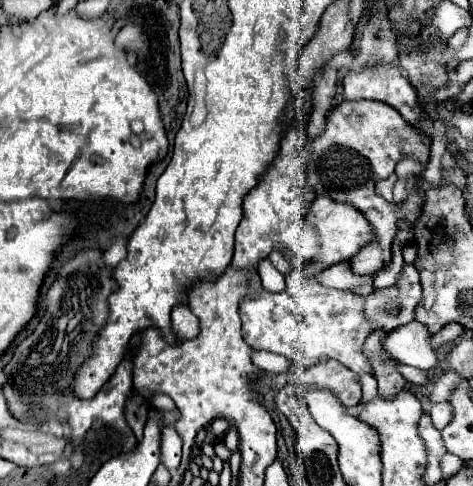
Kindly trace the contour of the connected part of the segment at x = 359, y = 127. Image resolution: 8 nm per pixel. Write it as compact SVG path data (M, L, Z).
M358 100L358 102L342 102L336 106L328 118L324 132L308 146L306 154L306 176L312 184L316 196L328 196L334 202L352 204L358 208L372 226L372 240L360 248L356 256L348 260L350 270L354 274L370 274L368 268L374 272L386 266L384 258L392 258L392 242L400 230L400 222L408 222L410 226L416 224L418 216L422 214L422 192L412 192L402 204L388 202L376 192L376 182L394 174L394 166L404 158L414 158L422 166L430 160L430 146L432 138L416 130L414 126L402 120L400 112L384 102L376 100Z

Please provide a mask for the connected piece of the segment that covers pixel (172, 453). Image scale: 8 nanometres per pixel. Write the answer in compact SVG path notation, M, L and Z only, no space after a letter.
M164 426L162 430L162 462L166 468L174 470L180 466L182 460L182 438L172 426Z

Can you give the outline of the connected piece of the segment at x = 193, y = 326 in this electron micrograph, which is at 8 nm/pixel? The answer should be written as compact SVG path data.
M176 304L172 310L172 330L178 334L178 340L194 340L200 334L200 320L192 314L188 304Z

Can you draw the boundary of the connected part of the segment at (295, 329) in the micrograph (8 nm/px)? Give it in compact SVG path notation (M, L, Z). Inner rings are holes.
M290 272L284 292L272 294L264 290L256 300L242 300L240 316L244 340L254 350L268 350L290 358L290 372L304 372L322 356L334 358L354 372L370 372L370 362L362 356L362 344L370 334L370 322L364 316L364 296L324 288L316 278Z

